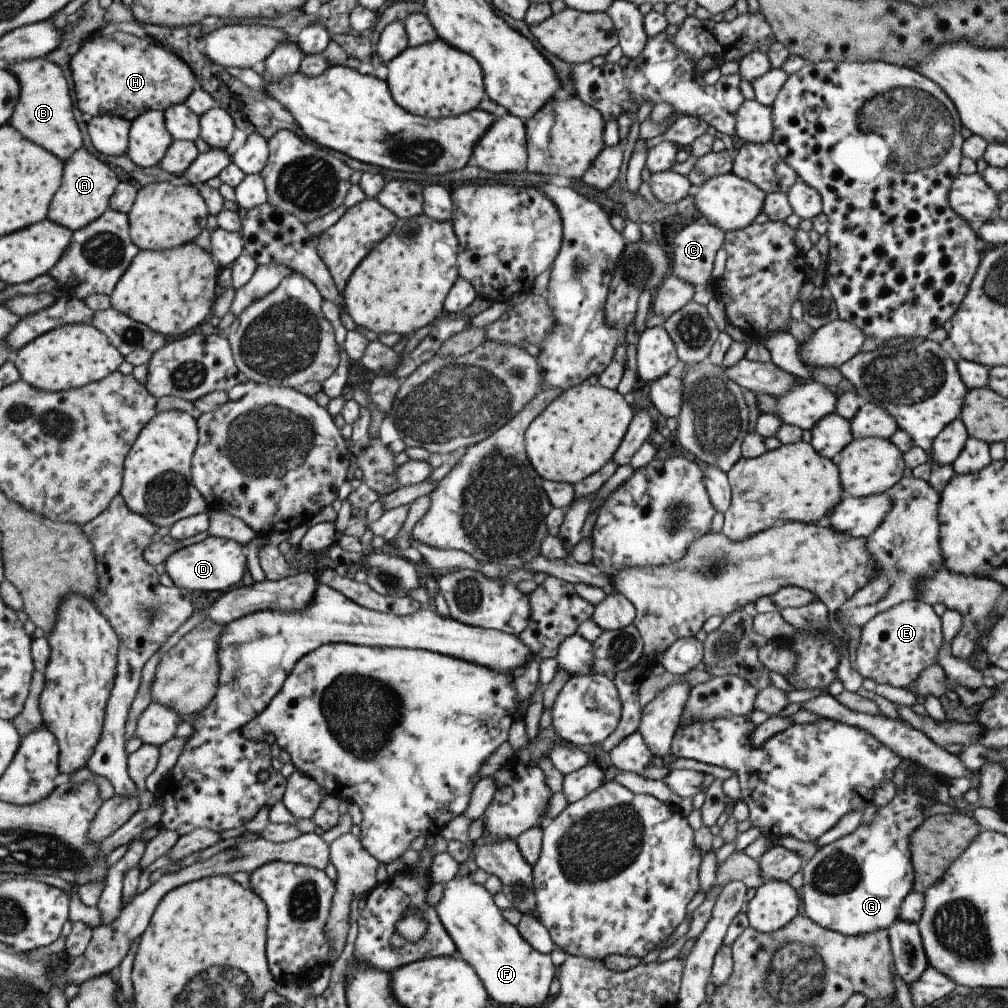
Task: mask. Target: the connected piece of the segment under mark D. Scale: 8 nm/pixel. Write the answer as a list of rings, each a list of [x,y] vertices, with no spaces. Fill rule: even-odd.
[[[208,535],[205,540],[197,544],[183,546],[173,552],[165,560],[163,566],[165,574],[169,576],[176,588],[187,591],[224,593],[235,587],[239,581],[242,582],[243,574],[247,570],[246,549],[235,540]]]

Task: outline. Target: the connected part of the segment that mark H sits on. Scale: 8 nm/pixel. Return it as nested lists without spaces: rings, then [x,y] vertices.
[[[106,29],[105,33],[81,42],[81,47],[69,60],[69,70],[73,80],[75,104],[85,118],[111,114],[131,122],[143,112],[153,110],[163,113],[171,106],[184,103],[196,87],[191,70],[177,55],[150,42],[149,38],[137,37],[137,34],[118,29]]]

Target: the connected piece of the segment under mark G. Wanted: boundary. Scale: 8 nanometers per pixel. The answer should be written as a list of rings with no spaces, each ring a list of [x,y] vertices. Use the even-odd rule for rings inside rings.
[[[913,763],[904,775],[903,790],[896,792],[889,804],[877,807],[871,824],[859,824],[851,834],[816,850],[801,868],[801,906],[809,920],[844,936],[886,930],[897,921],[899,906],[911,893],[913,882],[909,834],[923,822],[923,810],[936,803],[933,775]]]

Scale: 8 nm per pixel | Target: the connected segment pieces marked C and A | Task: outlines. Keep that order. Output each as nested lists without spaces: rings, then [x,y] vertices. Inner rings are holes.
[[[698,220],[683,226],[671,242],[673,248],[671,248],[670,274],[681,278],[683,282],[689,282],[694,288],[708,286],[715,253],[722,246],[723,240],[724,232],[712,224]]]
[[[77,148],[62,163],[61,185],[53,194],[47,208],[46,219],[71,232],[80,230],[108,209],[109,198],[118,183],[117,176],[107,164],[103,164],[97,156],[89,154],[87,150]]]

